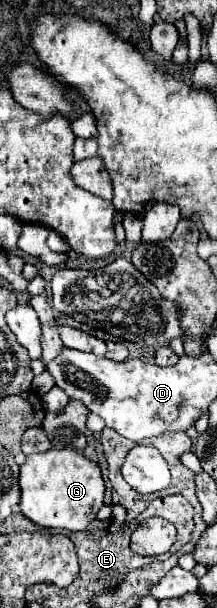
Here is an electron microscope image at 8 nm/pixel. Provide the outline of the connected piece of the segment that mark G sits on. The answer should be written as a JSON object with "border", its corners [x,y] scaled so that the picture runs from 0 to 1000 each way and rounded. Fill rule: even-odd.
{"border":[[[221,738],[203,745],[157,745],[120,752],[120,762],[92,768],[92,844],[147,860],[212,870],[295,870],[295,873],[396,873],[406,863],[442,854],[442,844],[479,831],[479,788],[452,762],[396,755],[359,742],[323,738]]]}

